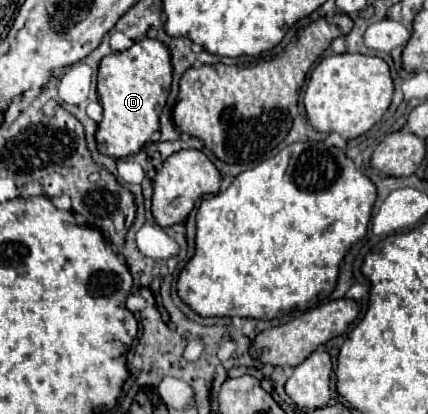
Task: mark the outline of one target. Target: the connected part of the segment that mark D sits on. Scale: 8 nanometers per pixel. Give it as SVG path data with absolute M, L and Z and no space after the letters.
M140 39L122 53L112 53L100 61L98 97L104 109L104 119L98 125L98 151L114 159L136 155L144 143L160 127L160 95L167 81L172 81L170 49L158 39Z

